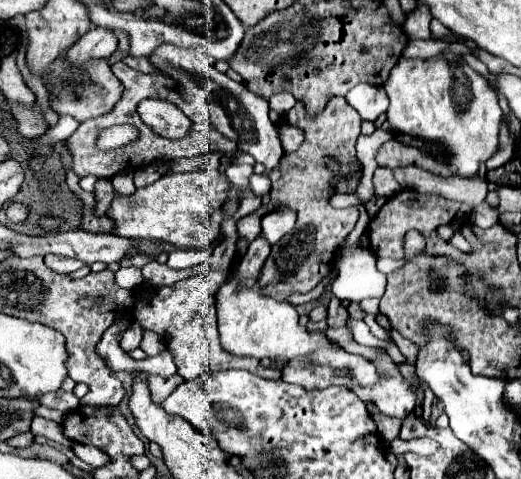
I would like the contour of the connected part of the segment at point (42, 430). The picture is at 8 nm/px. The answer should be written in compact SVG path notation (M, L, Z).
M41 416L33 418L31 432L33 432L35 436L39 436L39 434L41 434L41 436L45 436L45 438L53 440L53 442L59 442L59 444L67 444L67 446L71 446L71 444L73 444L71 440L67 440L67 436L63 434L63 430L61 430L61 426L59 426L57 422L47 420L47 418L41 418Z

